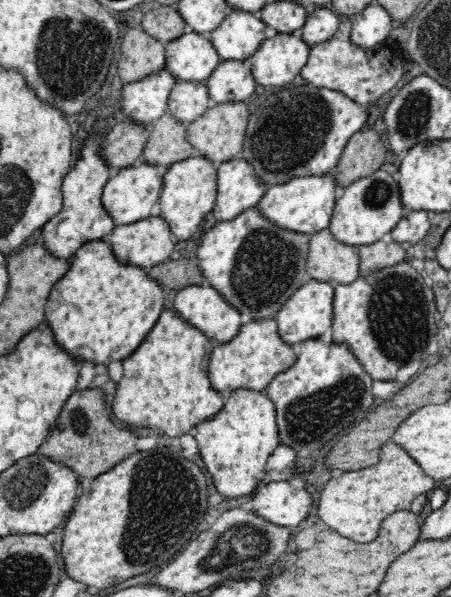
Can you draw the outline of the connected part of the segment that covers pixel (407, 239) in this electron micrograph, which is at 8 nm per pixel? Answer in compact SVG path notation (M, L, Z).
M411 211L407 212L398 221L397 225L389 233L389 238L404 246L415 244L421 241L427 231L431 229L428 211Z

